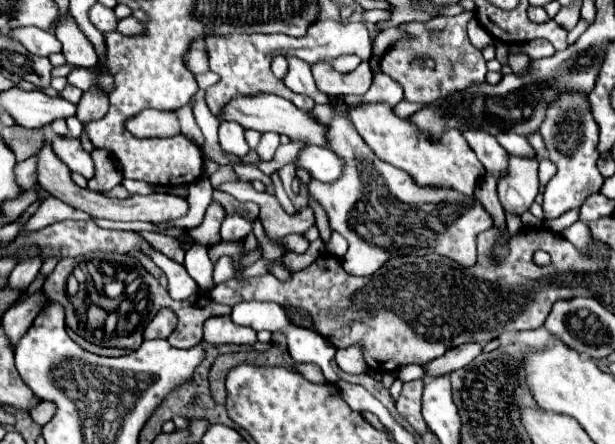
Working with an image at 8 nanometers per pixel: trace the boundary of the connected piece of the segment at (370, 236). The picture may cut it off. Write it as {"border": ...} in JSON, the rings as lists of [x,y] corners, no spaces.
{"border":[[[336,115],[330,121],[330,125],[326,129],[326,139],[330,143],[330,149],[344,161],[344,173],[332,183],[310,181],[308,195],[314,197],[328,213],[330,229],[334,229],[346,237],[350,247],[348,247],[348,255],[344,255],[344,269],[348,273],[372,275],[374,271],[378,271],[384,265],[384,261],[398,257],[398,255],[406,255],[406,253],[410,253],[410,255],[412,253],[416,253],[416,255],[438,253],[438,255],[450,257],[452,261],[460,263],[462,267],[472,267],[476,263],[476,235],[494,225],[492,215],[484,209],[484,205],[476,197],[466,197],[466,195],[462,195],[454,189],[446,189],[446,187],[416,185],[416,181],[406,171],[400,171],[400,169],[380,161],[372,153],[372,149],[368,149],[364,139],[356,133],[350,119],[344,115]]]}

